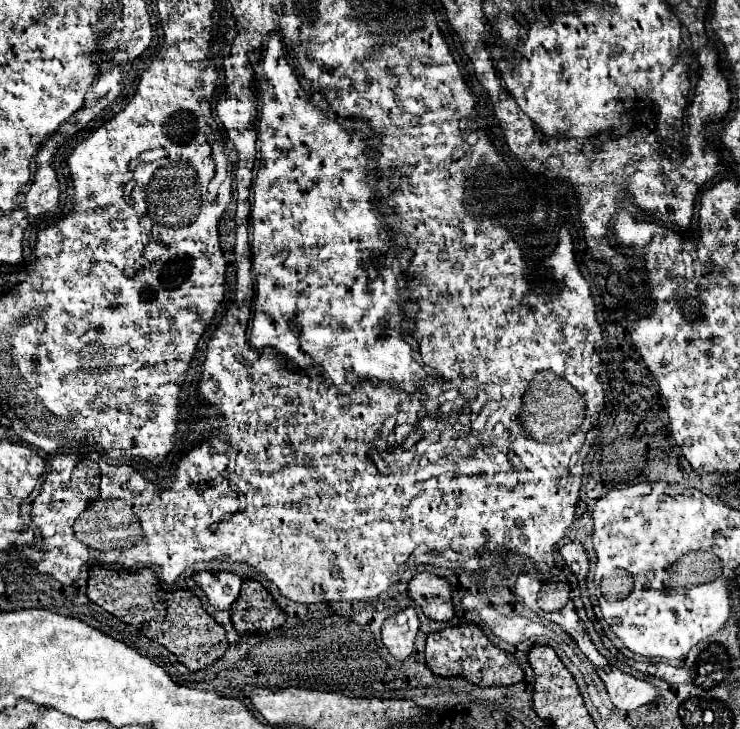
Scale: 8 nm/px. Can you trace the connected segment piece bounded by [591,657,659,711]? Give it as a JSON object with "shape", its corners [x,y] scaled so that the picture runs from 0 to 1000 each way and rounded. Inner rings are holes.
{"shape":[[[818,901],[815,907],[799,907],[799,909],[804,912],[809,929],[815,931],[831,970],[842,975],[853,975],[891,959],[891,945],[882,937],[836,920],[831,912],[818,907]]]}

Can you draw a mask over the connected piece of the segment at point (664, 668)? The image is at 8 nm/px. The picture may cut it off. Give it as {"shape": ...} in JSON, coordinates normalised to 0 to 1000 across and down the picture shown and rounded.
{"shape":[[[888,909],[882,915],[882,926],[899,931],[901,937],[936,937],[939,915],[909,915],[901,909]]]}

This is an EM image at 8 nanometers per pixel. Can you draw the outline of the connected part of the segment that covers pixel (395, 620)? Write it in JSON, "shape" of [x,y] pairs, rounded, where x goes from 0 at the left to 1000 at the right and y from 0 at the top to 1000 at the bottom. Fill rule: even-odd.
{"shape":[[[550,833],[539,841],[531,841],[518,855],[518,882],[523,885],[526,896],[547,907],[561,888],[561,874],[566,866],[566,849],[558,833]]]}

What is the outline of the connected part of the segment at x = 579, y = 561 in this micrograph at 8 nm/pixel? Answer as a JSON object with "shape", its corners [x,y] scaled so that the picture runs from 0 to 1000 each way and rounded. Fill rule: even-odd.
{"shape":[[[772,742],[772,745],[761,748],[761,750],[755,753],[755,759],[761,761],[766,778],[772,778],[772,781],[780,783],[782,789],[793,791],[796,778],[799,778],[799,770],[796,770],[796,764],[793,764],[791,750],[788,750],[782,742]]]}

